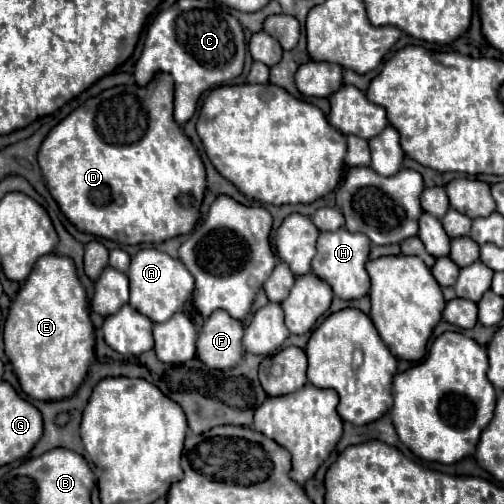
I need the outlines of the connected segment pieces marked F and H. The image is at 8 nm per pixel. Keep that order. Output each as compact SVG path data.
M222 309L214 311L196 341L196 355L212 369L232 369L242 359L242 333L240 321L232 319Z
M340 227L334 233L322 233L318 237L318 253L312 259L312 271L330 283L336 297L358 299L366 295L370 289L370 277L364 269L368 253L370 253L370 241L368 237L364 237L364 233L350 233L346 227Z

